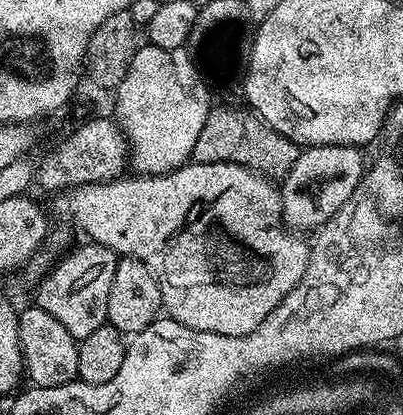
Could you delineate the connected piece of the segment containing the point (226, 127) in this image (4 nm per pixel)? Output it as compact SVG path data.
M220 105L213 106L196 140L193 160L262 163L265 157L273 157L273 159L281 157L287 163L296 161L298 155L302 152L297 143L280 132L274 131L252 110L244 109L240 107L220 107Z

